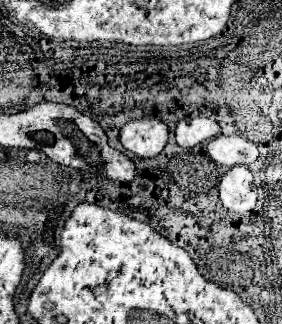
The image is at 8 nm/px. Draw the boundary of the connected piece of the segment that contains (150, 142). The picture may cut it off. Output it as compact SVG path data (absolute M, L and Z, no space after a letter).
M158 118L134 120L122 126L120 142L138 158L154 158L168 142L168 126Z

